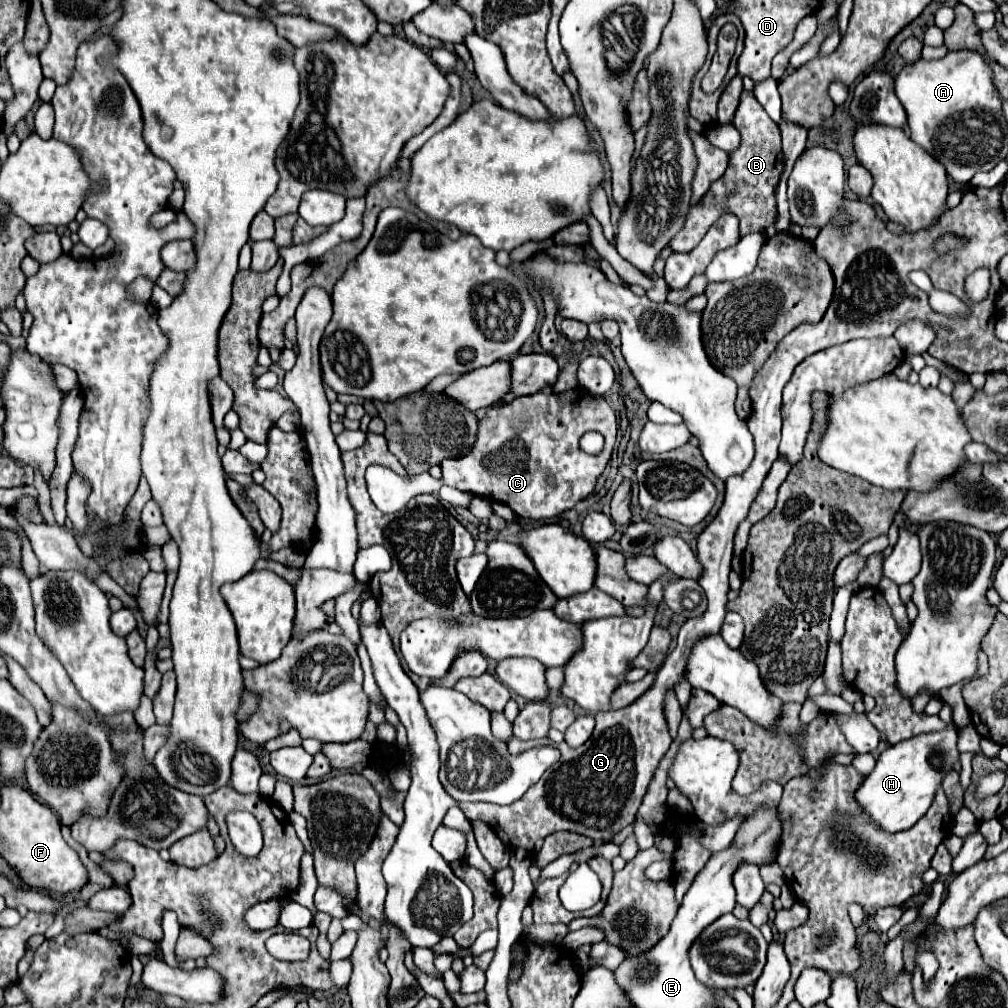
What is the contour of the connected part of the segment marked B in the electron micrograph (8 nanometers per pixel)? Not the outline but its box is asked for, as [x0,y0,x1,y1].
[669,90,783,252]

